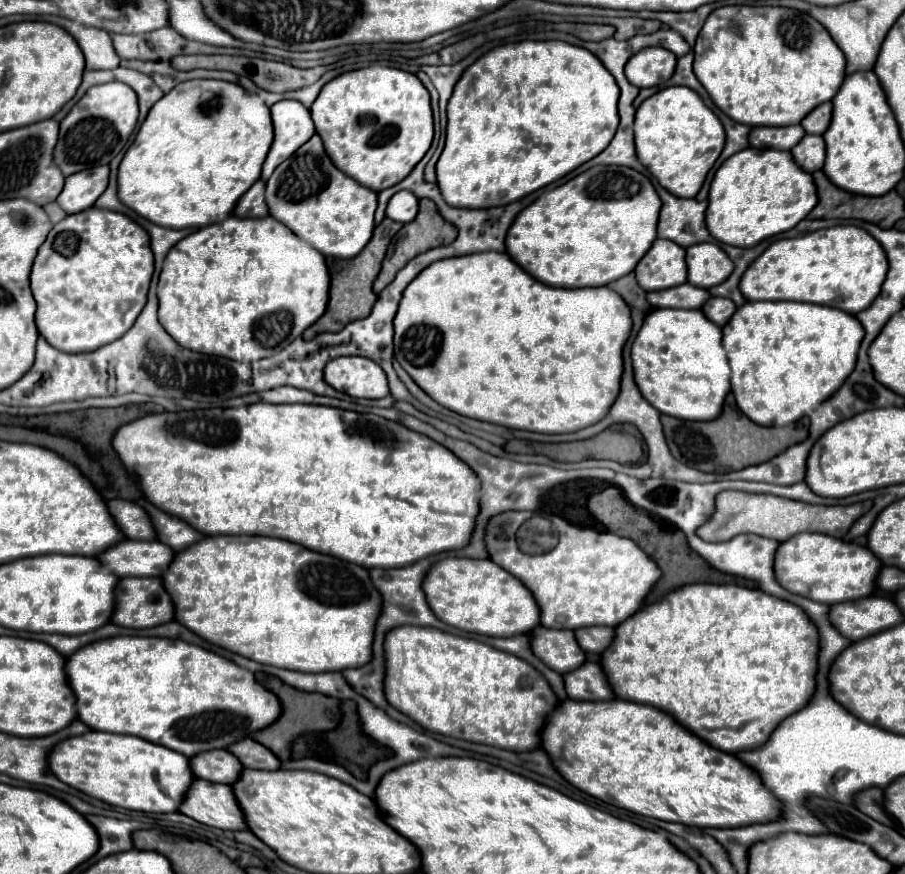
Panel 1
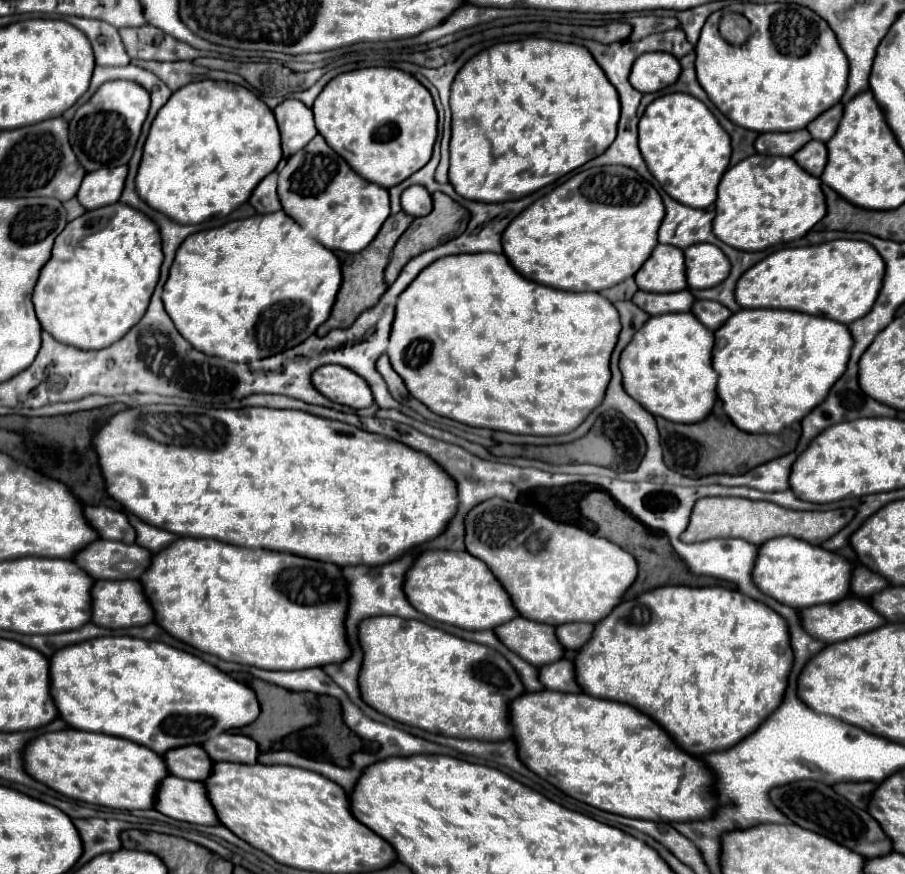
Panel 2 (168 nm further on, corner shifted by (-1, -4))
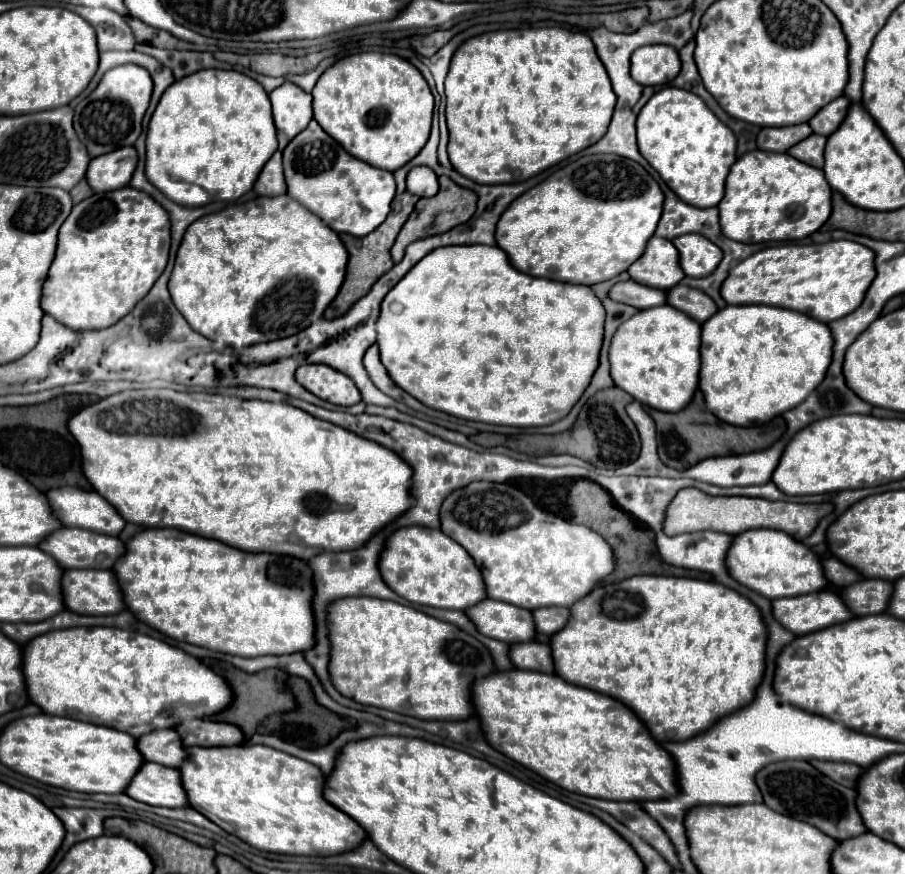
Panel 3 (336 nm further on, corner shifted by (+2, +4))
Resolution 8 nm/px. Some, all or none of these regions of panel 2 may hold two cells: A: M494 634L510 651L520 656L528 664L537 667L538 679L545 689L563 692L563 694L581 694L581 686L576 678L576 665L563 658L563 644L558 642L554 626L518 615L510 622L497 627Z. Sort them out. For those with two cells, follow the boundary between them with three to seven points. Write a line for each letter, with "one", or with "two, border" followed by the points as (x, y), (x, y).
A: two, border (562, 658), (549, 663), (537, 668)

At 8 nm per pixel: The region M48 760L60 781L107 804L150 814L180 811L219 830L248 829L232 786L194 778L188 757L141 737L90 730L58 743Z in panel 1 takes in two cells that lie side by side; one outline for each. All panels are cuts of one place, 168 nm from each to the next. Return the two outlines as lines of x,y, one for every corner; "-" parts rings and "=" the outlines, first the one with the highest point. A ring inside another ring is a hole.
90,730
58,743
48,760
53,775
71,788
119,808
150,814
179,812
194,780
188,757
129,734
=
194,778
179,811
202,825
217,827
219,830
248,829
235,791
227,784

